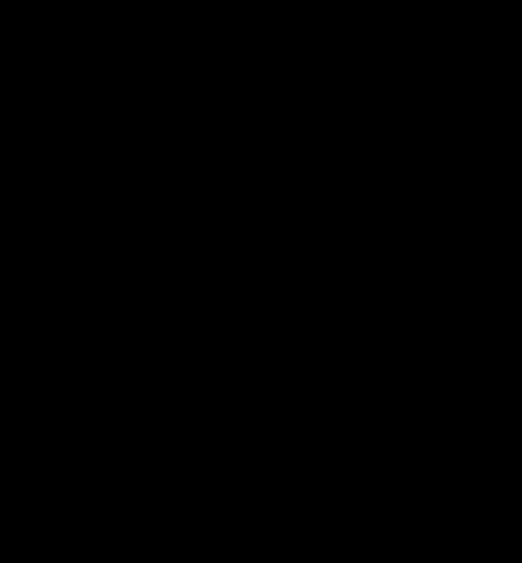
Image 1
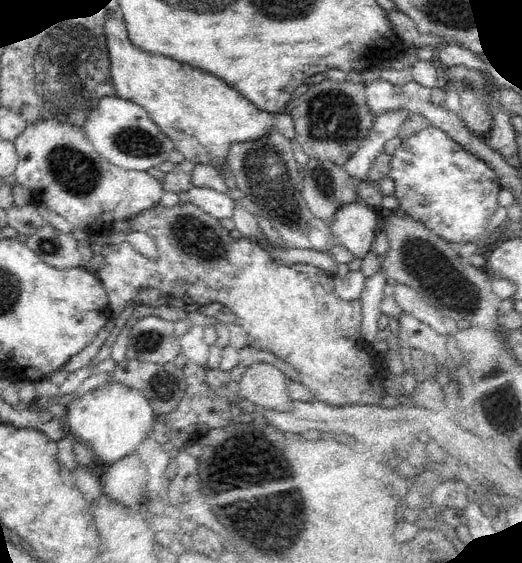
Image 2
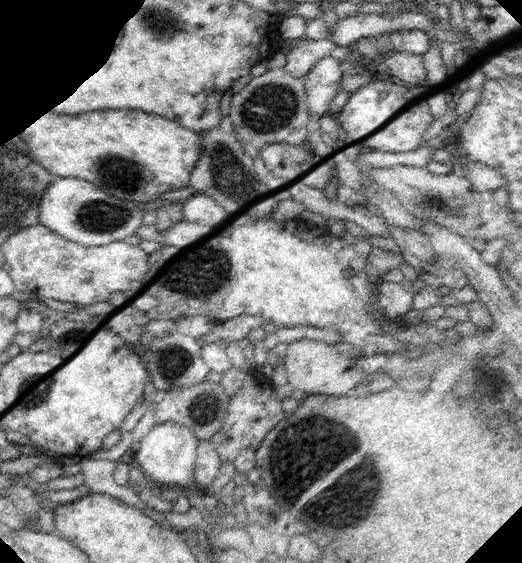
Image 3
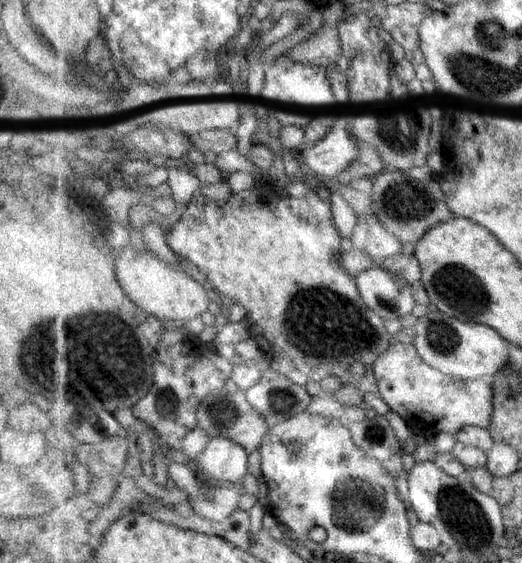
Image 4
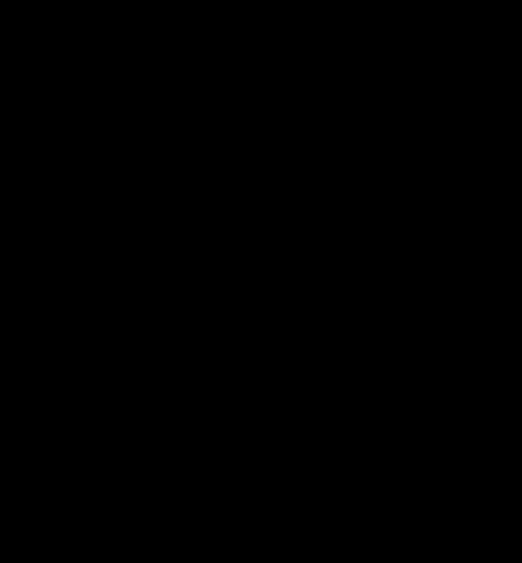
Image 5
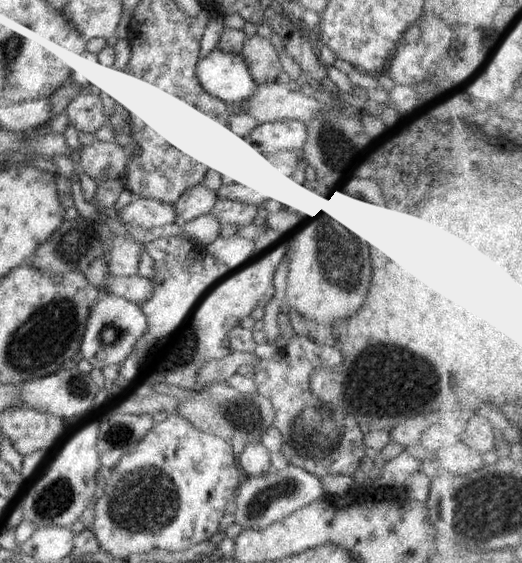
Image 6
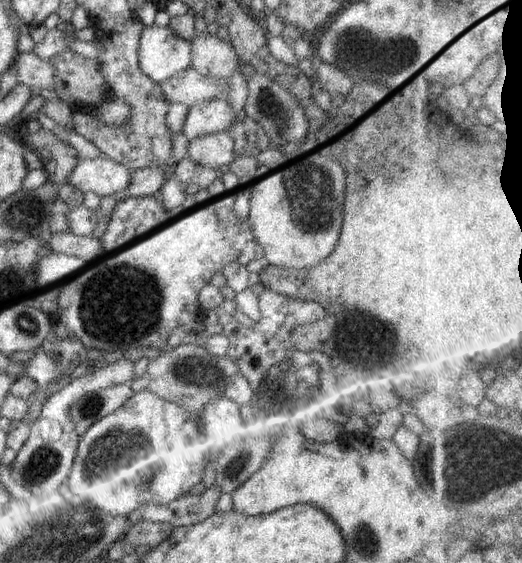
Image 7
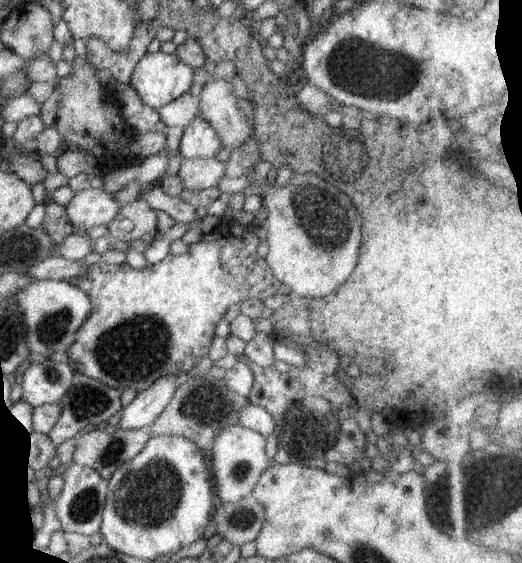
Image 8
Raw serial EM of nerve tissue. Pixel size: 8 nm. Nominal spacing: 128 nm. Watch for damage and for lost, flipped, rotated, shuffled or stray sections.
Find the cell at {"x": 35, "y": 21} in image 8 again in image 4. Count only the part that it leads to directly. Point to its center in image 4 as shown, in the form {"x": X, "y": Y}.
{"x": 401, "y": 23}

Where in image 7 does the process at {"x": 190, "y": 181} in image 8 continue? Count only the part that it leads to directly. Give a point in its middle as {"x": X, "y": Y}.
{"x": 218, "y": 150}

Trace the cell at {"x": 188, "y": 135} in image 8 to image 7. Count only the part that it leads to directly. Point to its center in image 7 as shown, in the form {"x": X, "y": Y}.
{"x": 213, "y": 117}

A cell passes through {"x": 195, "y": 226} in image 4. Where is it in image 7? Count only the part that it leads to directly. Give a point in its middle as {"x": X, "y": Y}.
{"x": 146, "y": 255}

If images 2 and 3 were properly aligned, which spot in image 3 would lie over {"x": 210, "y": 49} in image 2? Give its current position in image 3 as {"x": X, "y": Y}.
{"x": 132, "y": 95}

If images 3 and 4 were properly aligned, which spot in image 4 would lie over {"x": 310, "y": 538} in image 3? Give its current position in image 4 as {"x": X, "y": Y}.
{"x": 29, "y": 402}

